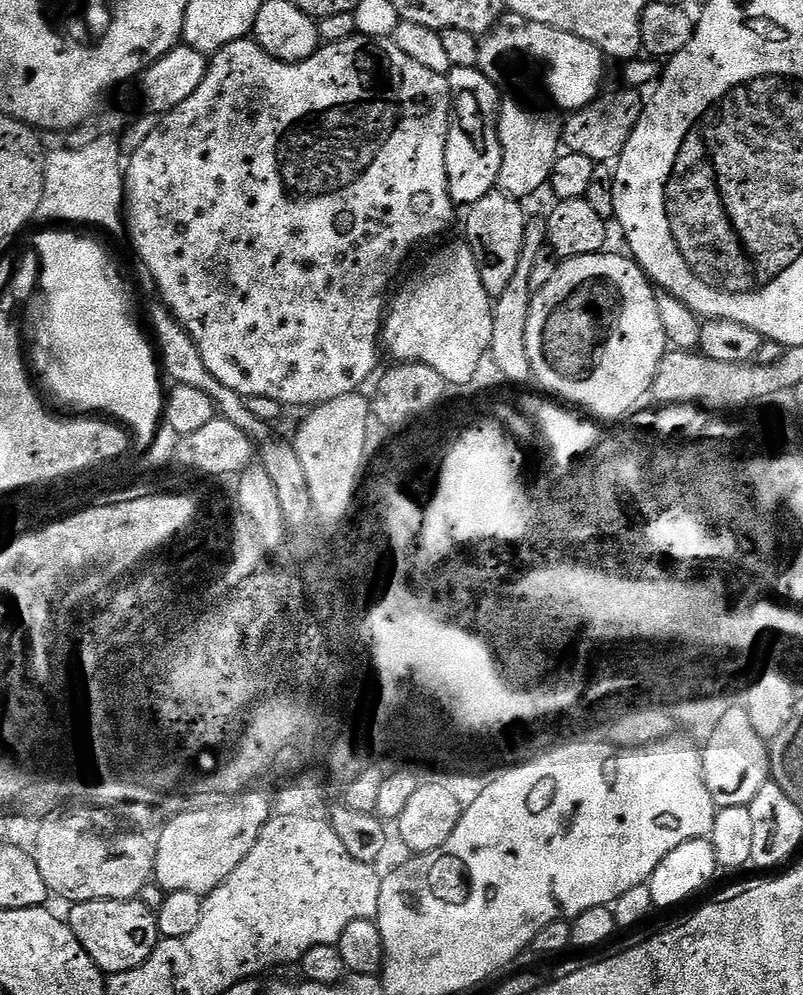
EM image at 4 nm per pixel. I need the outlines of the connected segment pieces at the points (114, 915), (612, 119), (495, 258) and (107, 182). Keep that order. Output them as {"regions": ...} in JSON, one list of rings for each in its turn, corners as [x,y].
{"regions":[[[[139,898],[135,900],[95,900],[78,902],[69,907],[66,922],[82,942],[82,950],[90,954],[100,971],[108,976],[117,976],[126,970],[134,970],[150,958],[150,954],[160,943],[162,937],[156,921],[156,912],[145,906]]],[[[621,87],[621,92],[608,92],[596,97],[592,104],[587,104],[585,108],[573,111],[572,116],[562,124],[562,144],[565,149],[577,152],[578,154],[586,154],[586,158],[591,160],[605,160],[606,158],[620,158],[620,155],[626,150],[626,142],[630,142],[630,134],[634,134],[634,130],[638,126],[640,116],[644,112],[646,103],[645,97],[640,97],[641,93],[632,87]]],[[[493,190],[488,196],[482,198],[477,204],[471,205],[468,212],[468,237],[466,243],[478,262],[478,274],[482,278],[482,286],[486,286],[489,296],[495,298],[510,286],[510,278],[514,278],[514,270],[518,270],[518,258],[522,254],[522,242],[524,241],[524,226],[526,215],[520,209],[521,201],[514,196],[508,196],[505,192]]],[[[104,135],[90,146],[78,149],[57,147],[57,152],[49,151],[44,161],[44,189],[42,202],[38,213],[39,219],[69,220],[72,224],[97,224],[100,228],[109,228],[110,231],[121,231],[122,217],[126,212],[126,193],[124,191],[125,165],[119,143],[111,140],[111,135]]]]}

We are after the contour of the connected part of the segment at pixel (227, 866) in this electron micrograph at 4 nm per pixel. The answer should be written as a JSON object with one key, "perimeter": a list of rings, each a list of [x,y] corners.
{"perimeter":[[[249,790],[225,799],[213,808],[197,806],[188,813],[178,814],[159,829],[156,840],[156,875],[154,882],[165,893],[190,890],[200,897],[216,887],[254,850],[262,826],[274,814],[274,800],[264,792]]]}

